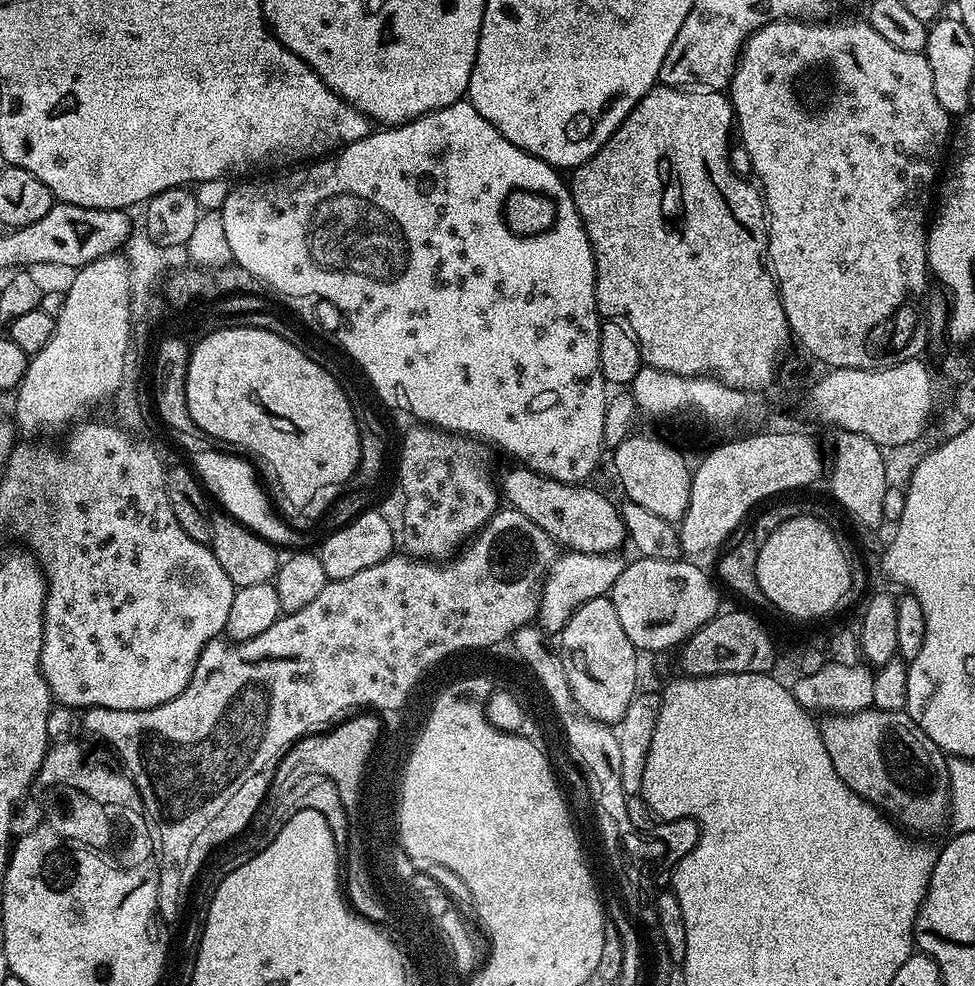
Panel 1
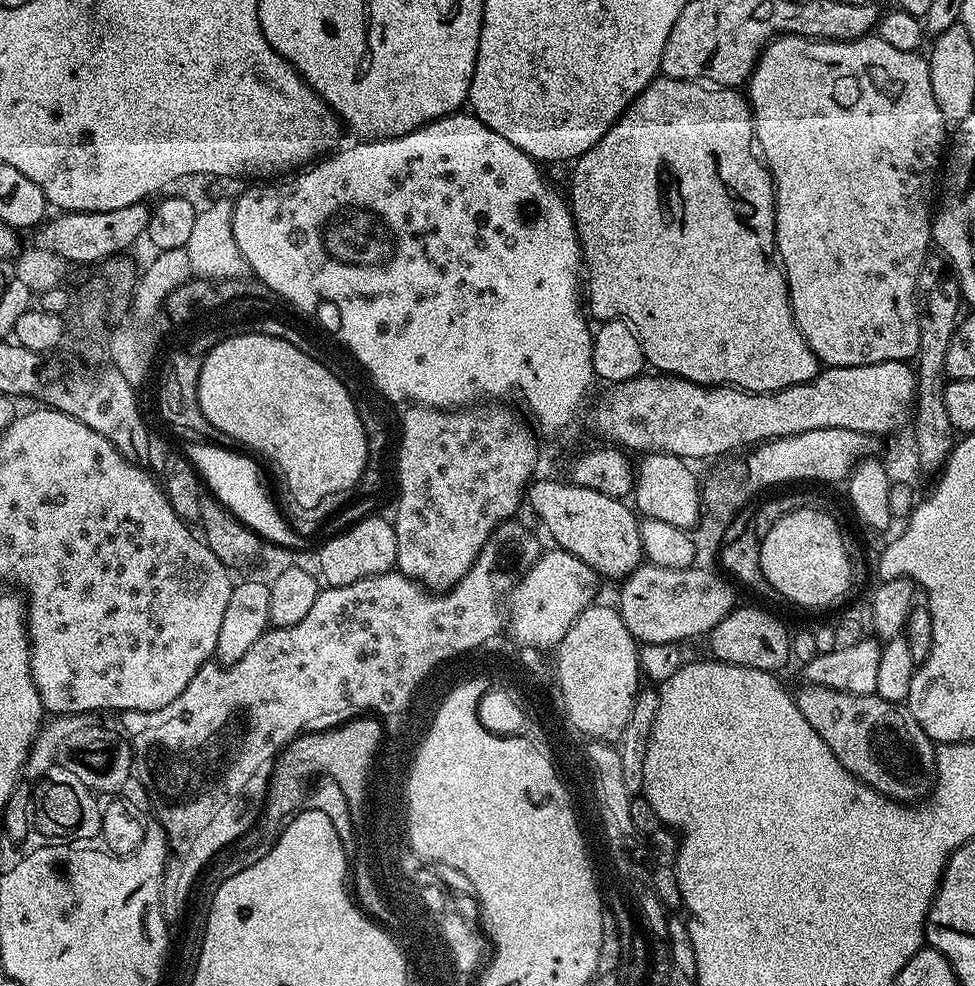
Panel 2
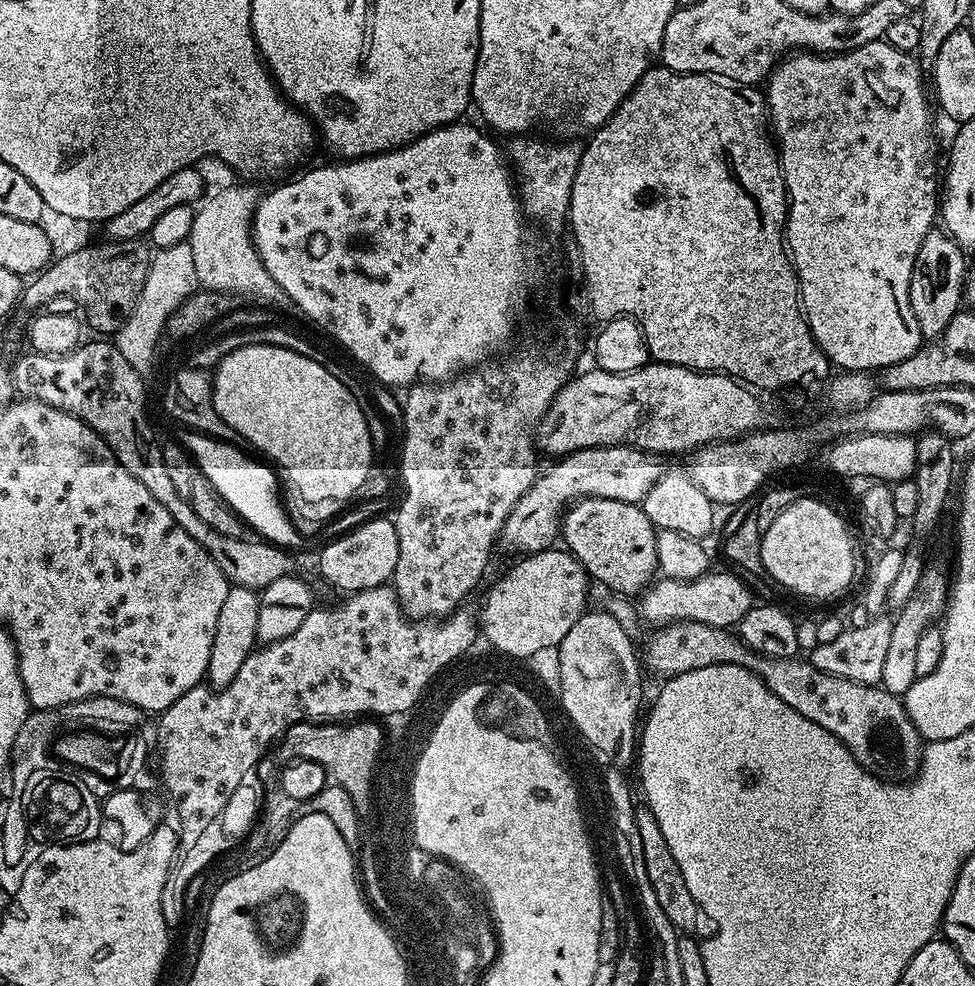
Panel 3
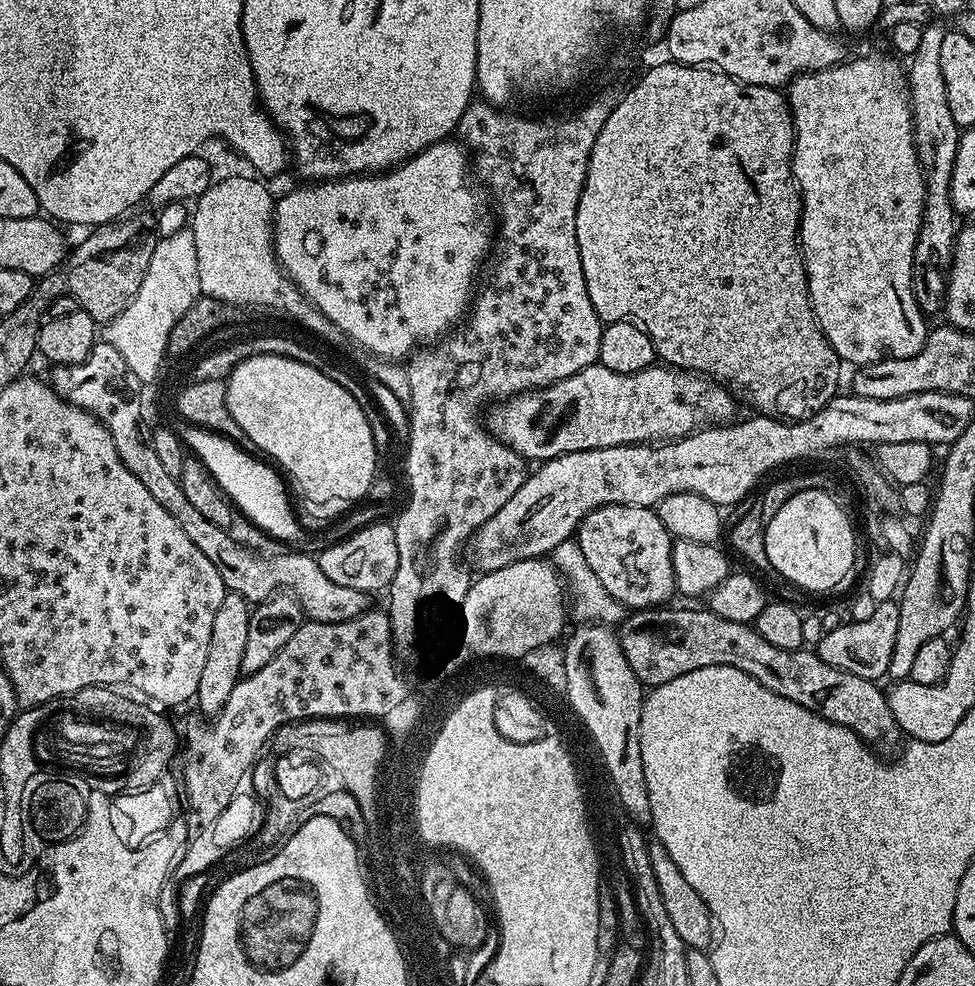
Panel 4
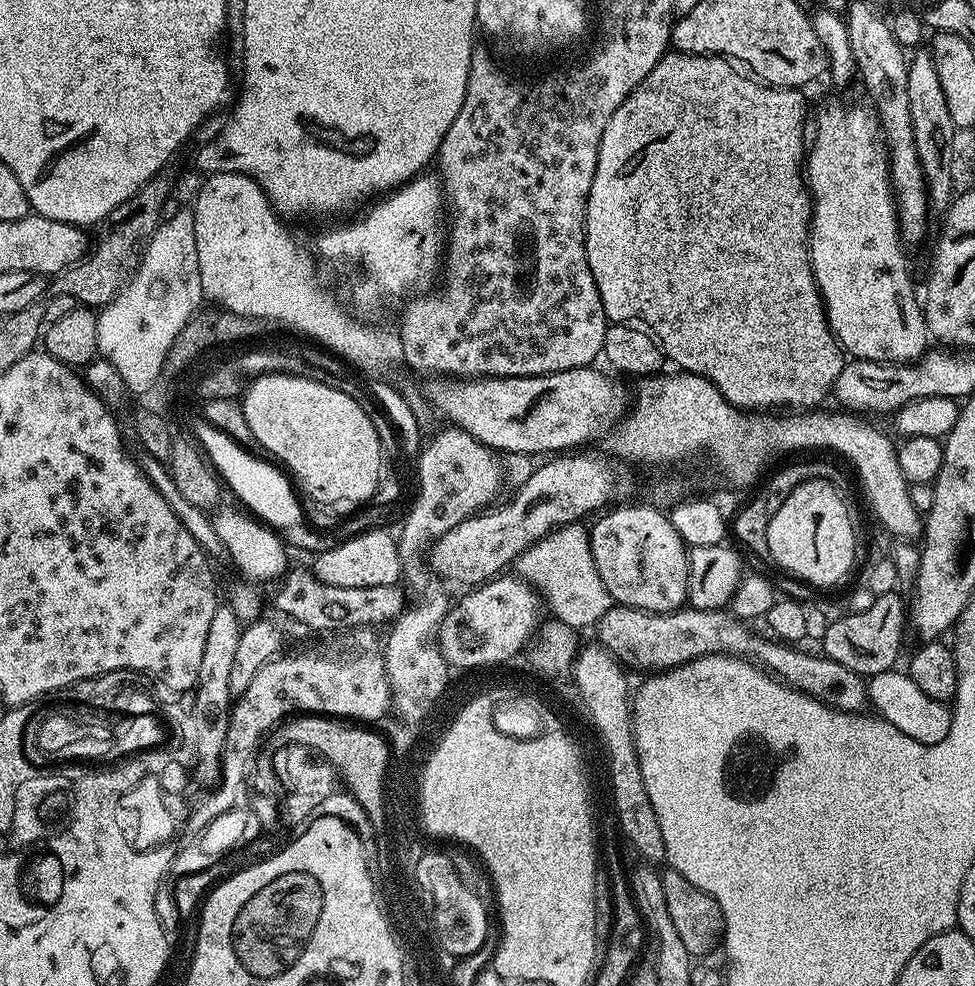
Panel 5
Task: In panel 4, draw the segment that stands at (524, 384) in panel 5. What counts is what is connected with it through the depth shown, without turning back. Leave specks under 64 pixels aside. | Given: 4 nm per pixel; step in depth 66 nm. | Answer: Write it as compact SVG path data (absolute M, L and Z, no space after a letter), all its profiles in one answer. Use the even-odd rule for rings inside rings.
M597 362L578 370L578 374L547 384L542 390L519 392L489 407L486 427L501 444L509 444L525 461L543 462L578 450L680 440L705 426L729 423L735 417L732 416L736 412L735 403L733 393L725 385L694 372L671 366L653 366L634 374L618 374Z

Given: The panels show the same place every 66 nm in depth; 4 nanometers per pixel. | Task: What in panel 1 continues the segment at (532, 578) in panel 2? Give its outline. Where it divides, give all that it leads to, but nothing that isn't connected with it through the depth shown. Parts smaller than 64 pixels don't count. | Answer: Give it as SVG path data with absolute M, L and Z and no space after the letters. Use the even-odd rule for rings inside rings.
M565 551L557 555L556 561L550 566L548 575L540 590L540 604L544 610L544 620L548 628L562 629L566 622L590 598L608 596L614 582L618 582L618 574L622 574L626 560L620 552L602 554L586 554L585 552Z

